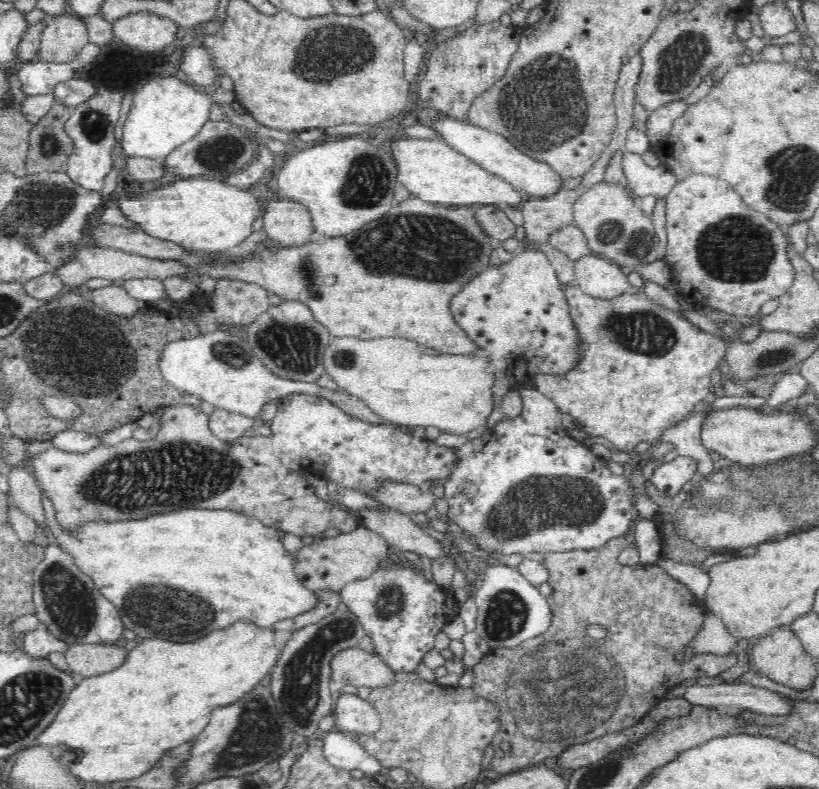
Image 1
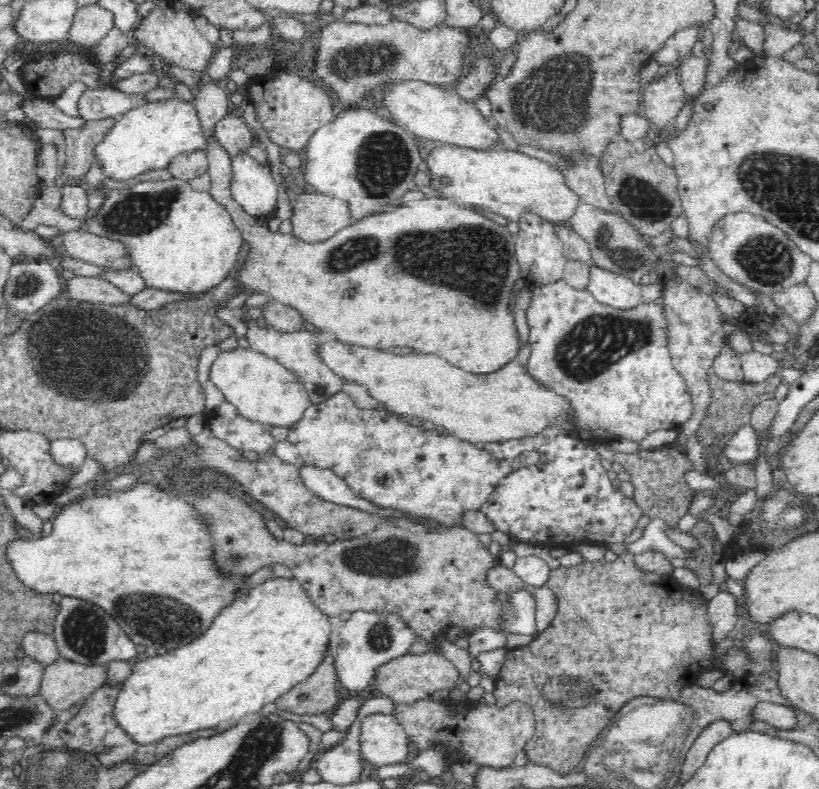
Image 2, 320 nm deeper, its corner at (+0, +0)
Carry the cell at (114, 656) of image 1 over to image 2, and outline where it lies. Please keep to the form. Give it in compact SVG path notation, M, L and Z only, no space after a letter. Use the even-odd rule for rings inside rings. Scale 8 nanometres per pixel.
M56 656L56 660L45 666L41 681L40 692L58 711L68 710L74 704L82 703L94 691L105 685L107 679L108 664L96 665L82 664Z

